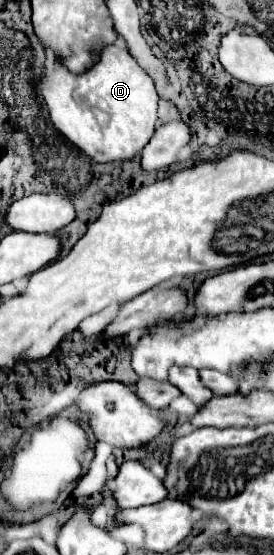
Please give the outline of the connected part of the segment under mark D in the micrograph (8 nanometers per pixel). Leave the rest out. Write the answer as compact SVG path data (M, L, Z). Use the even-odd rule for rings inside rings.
M105 45L97 63L85 73L69 71L57 57L49 59L37 79L55 129L97 163L135 157L151 139L157 121L157 91L151 77L125 47Z

